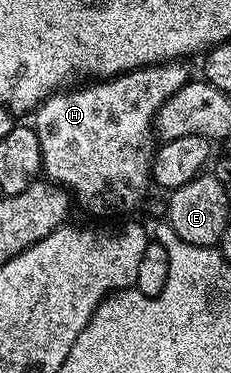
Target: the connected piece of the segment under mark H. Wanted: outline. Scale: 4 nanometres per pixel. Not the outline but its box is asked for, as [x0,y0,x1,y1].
[33,61,189,216]

